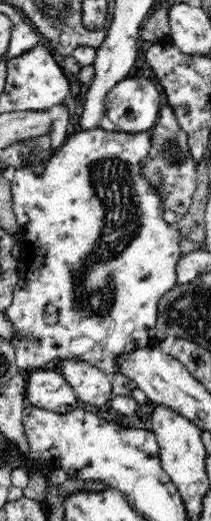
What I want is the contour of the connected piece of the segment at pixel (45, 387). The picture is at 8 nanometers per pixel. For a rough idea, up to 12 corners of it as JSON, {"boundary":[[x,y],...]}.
{"boundary":[[53,370],[27,372],[30,405],[78,408],[74,389]]}

